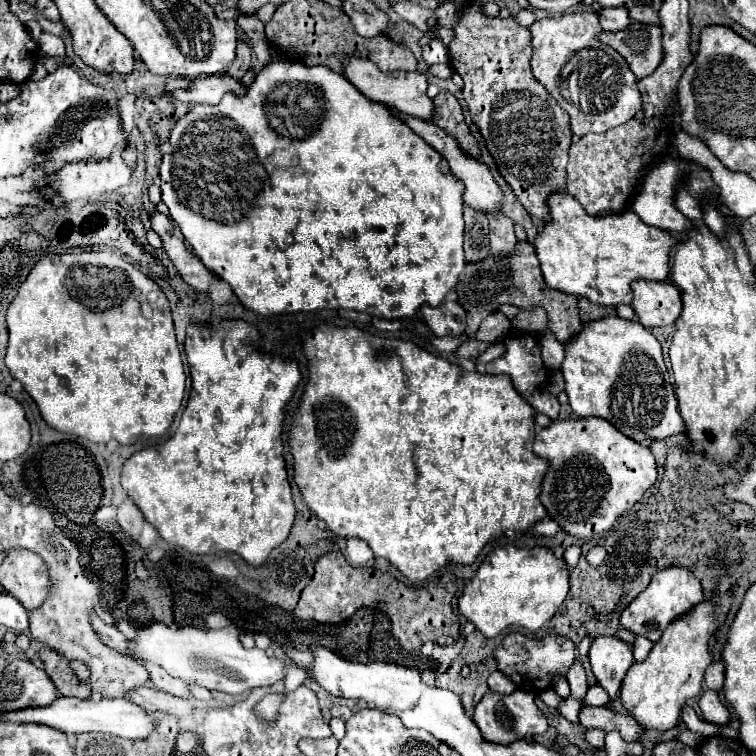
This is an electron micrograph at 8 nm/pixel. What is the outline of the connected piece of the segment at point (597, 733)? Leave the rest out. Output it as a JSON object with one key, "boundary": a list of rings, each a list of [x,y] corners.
{"boundary":[[[588,729],[586,730],[586,740],[594,748],[601,748],[604,746],[606,733],[600,729]]]}

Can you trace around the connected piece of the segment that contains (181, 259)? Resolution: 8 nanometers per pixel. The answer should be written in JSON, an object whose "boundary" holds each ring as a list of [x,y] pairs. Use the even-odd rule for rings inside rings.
{"boundary":[[[162,234],[162,242],[164,242],[164,250],[168,252],[170,260],[174,262],[174,268],[180,272],[184,282],[196,292],[208,292],[212,282],[216,280],[216,274],[206,270],[202,262],[196,260],[196,256],[186,250],[182,240],[170,234]]]}

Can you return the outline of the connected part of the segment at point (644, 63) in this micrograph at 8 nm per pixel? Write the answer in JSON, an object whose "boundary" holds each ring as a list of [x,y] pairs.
{"boundary":[[[632,22],[626,30],[620,32],[602,32],[600,40],[610,44],[620,56],[626,58],[634,76],[650,76],[664,56],[660,26],[648,26]]]}

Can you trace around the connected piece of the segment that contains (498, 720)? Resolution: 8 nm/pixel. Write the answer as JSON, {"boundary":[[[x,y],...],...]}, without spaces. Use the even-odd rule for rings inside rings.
{"boundary":[[[514,690],[512,694],[498,694],[498,692],[484,694],[484,698],[474,708],[472,720],[480,728],[484,740],[498,744],[510,744],[522,738],[534,738],[548,730],[546,716],[534,704],[534,692],[526,690]]]}

